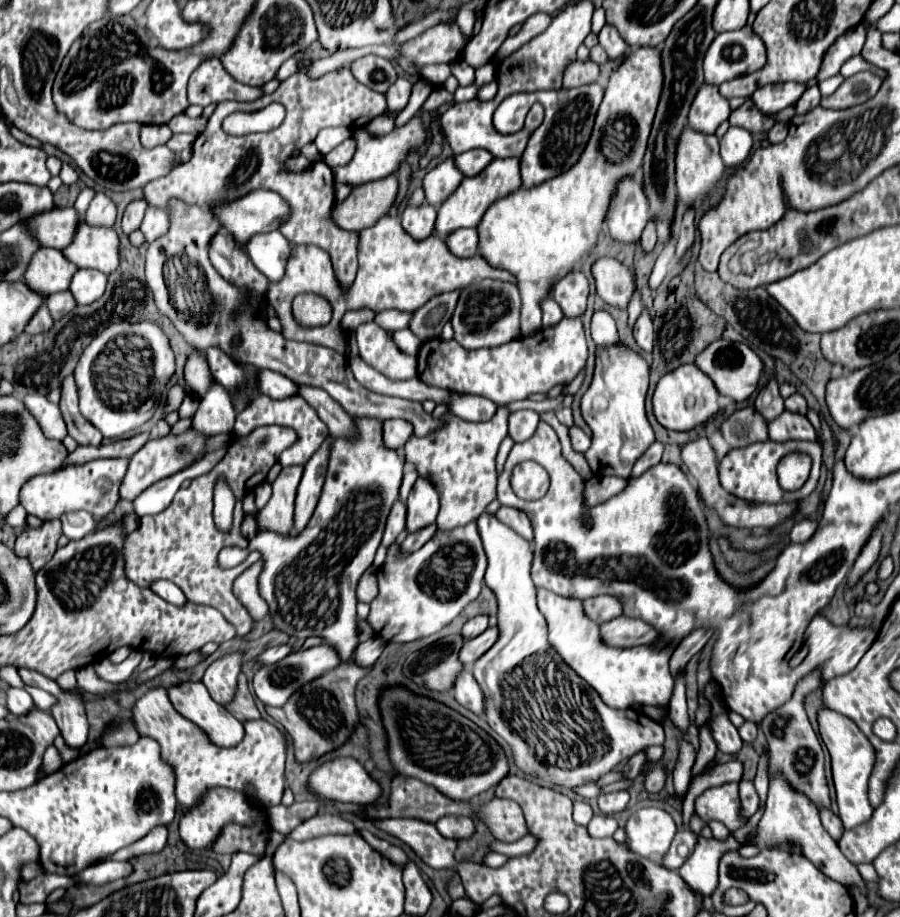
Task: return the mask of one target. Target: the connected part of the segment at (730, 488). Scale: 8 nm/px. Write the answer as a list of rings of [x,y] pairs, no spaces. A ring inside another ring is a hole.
[[[790,440],[790,442],[758,442],[758,444],[750,444],[744,448],[732,448],[718,466],[720,472],[720,482],[724,484],[724,490],[738,496],[738,498],[746,498],[752,502],[766,502],[766,504],[780,504],[780,502],[792,502],[792,500],[804,500],[806,494],[810,494],[816,484],[818,484],[818,476],[820,476],[820,466],[822,466],[822,444],[820,442],[804,442],[804,440]],[[788,452],[806,452],[812,456],[812,472],[810,478],[806,480],[806,484],[799,490],[794,492],[786,492],[778,486],[776,480],[776,464],[788,454]]]

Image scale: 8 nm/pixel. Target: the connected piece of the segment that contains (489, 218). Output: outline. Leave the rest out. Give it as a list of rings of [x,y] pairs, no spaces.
[[[642,46],[630,52],[622,64],[612,72],[604,100],[600,104],[596,124],[590,136],[590,142],[580,156],[578,164],[568,172],[546,180],[534,188],[518,188],[506,198],[496,200],[478,222],[478,254],[486,258],[486,262],[494,268],[502,268],[512,272],[518,278],[518,288],[522,296],[522,336],[530,336],[542,328],[542,308],[540,300],[544,300],[550,292],[550,284],[558,278],[558,274],[570,272],[574,262],[580,260],[586,252],[590,252],[602,232],[604,214],[608,212],[610,196],[614,194],[616,180],[622,176],[634,174],[644,158],[646,142],[650,136],[650,126],[656,114],[656,106],[662,94],[662,58],[660,48]]]

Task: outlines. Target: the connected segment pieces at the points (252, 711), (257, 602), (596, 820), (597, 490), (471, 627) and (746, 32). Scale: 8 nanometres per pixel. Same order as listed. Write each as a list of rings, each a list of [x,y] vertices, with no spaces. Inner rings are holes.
[[[240,674],[238,678],[240,686],[238,686],[238,692],[236,692],[236,698],[226,706],[226,710],[236,716],[238,720],[246,722],[246,720],[258,720],[262,718],[260,712],[256,710],[256,704],[254,704],[254,698],[250,694],[250,688],[248,688],[248,680],[244,674]]]
[[[262,558],[258,562],[254,562],[250,568],[246,568],[246,572],[242,572],[236,582],[234,582],[234,594],[236,598],[248,608],[248,612],[254,616],[254,620],[262,620],[268,612],[266,608],[266,600],[262,600],[262,596],[258,594],[258,576],[262,572]]]
[[[596,814],[590,824],[588,824],[588,832],[596,838],[606,838],[606,836],[612,836],[616,832],[618,824],[612,816],[606,816],[606,814]]]
[[[596,476],[586,480],[586,488],[584,488],[584,512],[580,516],[584,526],[590,526],[590,508],[600,504],[602,500],[608,500],[610,496],[616,496],[618,492],[622,492],[622,488],[626,488],[626,480],[622,480],[620,476]]]
[[[474,616],[472,620],[468,620],[464,624],[462,636],[468,640],[468,638],[474,638],[474,636],[482,634],[486,628],[488,628],[488,616]]]
[[[744,26],[732,32],[720,32],[712,40],[704,58],[706,84],[720,86],[734,76],[756,72],[766,64],[766,46],[762,38]]]

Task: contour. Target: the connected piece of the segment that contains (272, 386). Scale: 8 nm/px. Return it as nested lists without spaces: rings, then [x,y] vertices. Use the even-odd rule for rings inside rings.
[[[258,370],[258,394],[266,394],[270,398],[282,400],[298,394],[298,388],[290,378],[282,376],[280,372]]]

